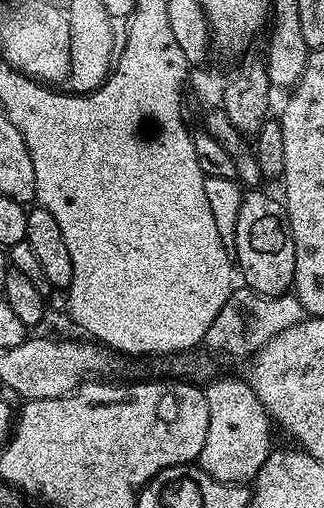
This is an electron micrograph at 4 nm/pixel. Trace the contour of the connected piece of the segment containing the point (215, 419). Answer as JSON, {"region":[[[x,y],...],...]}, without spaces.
{"region":[[[240,379],[212,380],[206,386],[206,402],[209,403],[209,432],[202,448],[198,464],[218,481],[231,484],[248,484],[256,479],[266,457],[272,452],[271,419],[257,395]]]}

